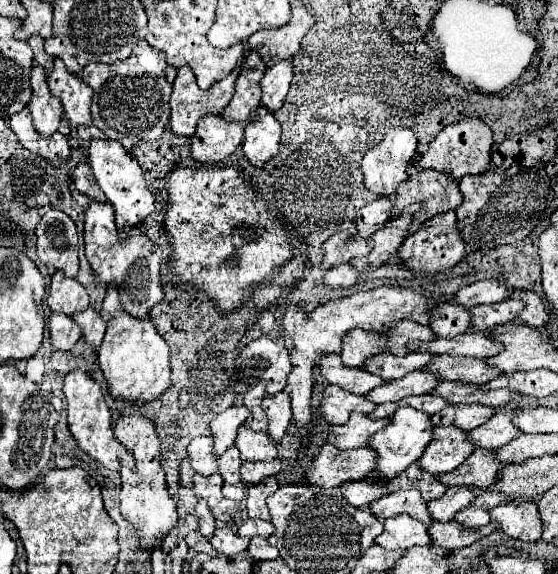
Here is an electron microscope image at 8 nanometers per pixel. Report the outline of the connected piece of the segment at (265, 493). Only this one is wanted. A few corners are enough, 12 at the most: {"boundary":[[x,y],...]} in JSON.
{"boundary":[[274,477],[248,487],[246,507],[252,519],[270,521],[266,499]]}

